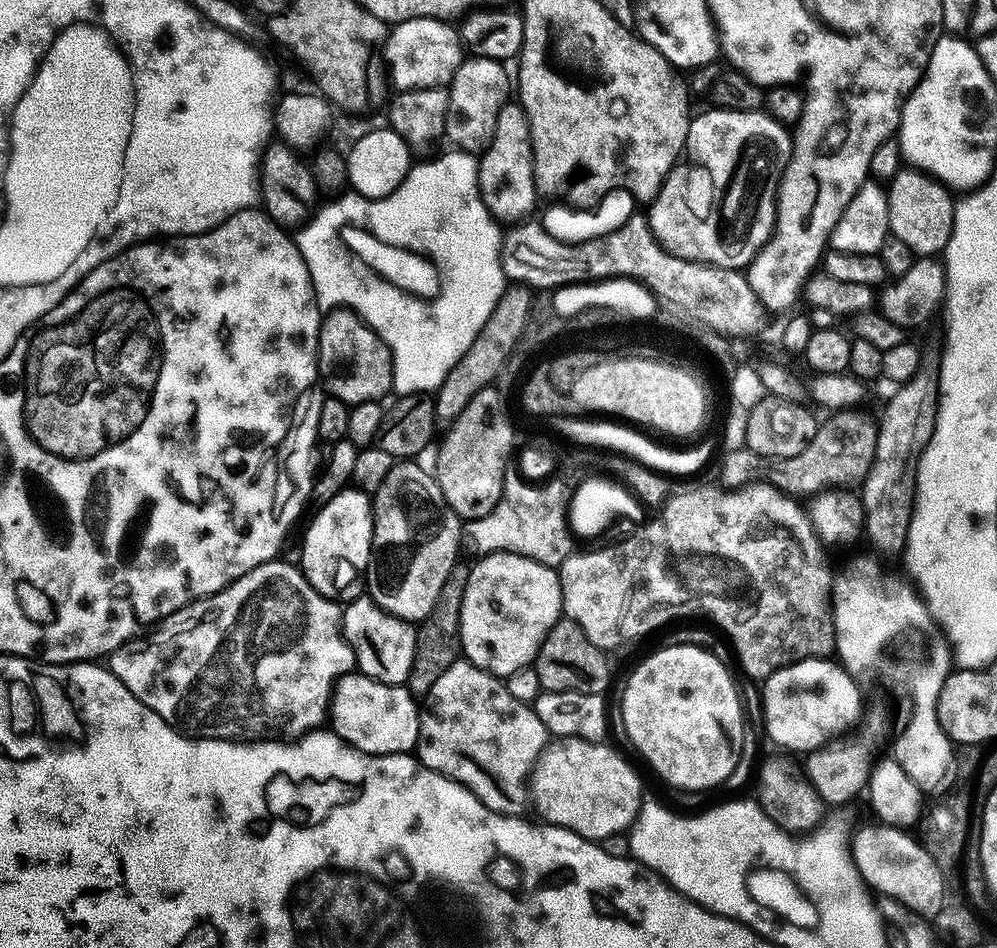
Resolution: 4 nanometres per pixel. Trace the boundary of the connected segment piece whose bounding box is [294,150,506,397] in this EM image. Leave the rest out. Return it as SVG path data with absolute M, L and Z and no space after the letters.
M447 151L442 153L437 160L428 160L425 164L413 163L412 167L408 169L406 178L398 186L398 190L394 190L386 198L371 200L365 196L358 196L351 190L337 195L333 199L336 200L333 204L326 205L320 213L317 211L294 236L296 244L300 247L302 258L306 262L306 270L310 270L312 289L316 291L316 305L322 310L331 310L337 306L350 308L357 312L360 319L370 325L384 339L384 344L392 352L392 392L397 397L432 394L442 386L446 374L450 374L450 370L456 365L458 358L462 358L462 354L466 354L466 350L470 350L470 342L474 342L478 330L482 330L482 326L486 326L486 318L490 318L498 298L504 293L506 287L504 264L500 261L500 256L502 257L502 228L497 221L492 219L480 197L480 187L478 186L480 165L477 157L471 152Z

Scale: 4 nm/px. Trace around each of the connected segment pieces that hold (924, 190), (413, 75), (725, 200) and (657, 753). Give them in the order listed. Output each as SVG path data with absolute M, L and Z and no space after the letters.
M911 166L901 167L894 179L887 181L888 193L888 230L891 235L902 238L906 246L920 258L932 258L943 253L950 242L954 226L956 204L953 193L940 181L932 179L927 172Z
M410 18L395 25L384 44L384 63L393 89L439 88L451 84L458 66L466 59L464 44L447 20Z
M713 107L712 112L693 115L688 126L682 159L672 167L664 185L647 209L648 226L664 251L683 260L712 264L716 268L747 269L776 225L776 190L792 157L789 129L767 111L727 112Z
M669 643L667 647L650 653L629 674L620 712L624 715L624 728L633 746L644 755L645 762L665 780L666 785L700 794L703 788L723 785L734 770L743 750L746 731L744 712L740 709L736 684L728 673L729 665L718 662L714 654L701 648L674 643Z

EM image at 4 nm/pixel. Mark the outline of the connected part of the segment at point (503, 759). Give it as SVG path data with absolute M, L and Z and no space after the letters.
M455 660L450 670L446 670L446 674L442 674L442 678L430 686L428 695L423 697L419 714L420 725L414 752L425 768L468 788L490 810L505 812L508 816L518 816L525 811L523 808L528 796L526 779L537 757L549 743L550 734L546 726L542 726L536 711L518 702L501 677L474 666L469 660Z

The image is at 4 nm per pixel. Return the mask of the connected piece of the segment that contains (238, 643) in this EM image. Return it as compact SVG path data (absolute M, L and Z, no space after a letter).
M283 559L269 560L266 564L259 564L251 568L246 574L242 574L231 584L228 584L220 592L212 596L204 596L200 600L182 606L174 614L165 616L151 629L152 632L145 640L133 638L121 648L115 648L106 657L106 666L154 714L158 714L177 730L183 730L188 734L195 734L200 738L215 738L218 740L238 740L241 742L255 742L261 738L299 738L305 732L310 732L321 727L325 723L330 712L332 690L341 676L348 675L356 668L356 659L350 650L350 646L344 640L342 627L342 608L331 596L323 596L304 576L303 571L295 564L286 564Z

